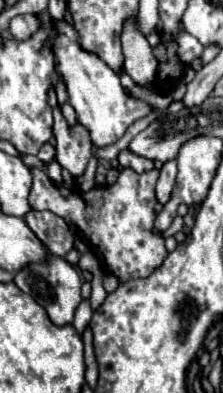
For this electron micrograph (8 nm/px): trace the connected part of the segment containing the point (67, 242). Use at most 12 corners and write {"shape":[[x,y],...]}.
{"shape":[[32,210],[24,220],[50,254],[74,248],[62,216]]}

